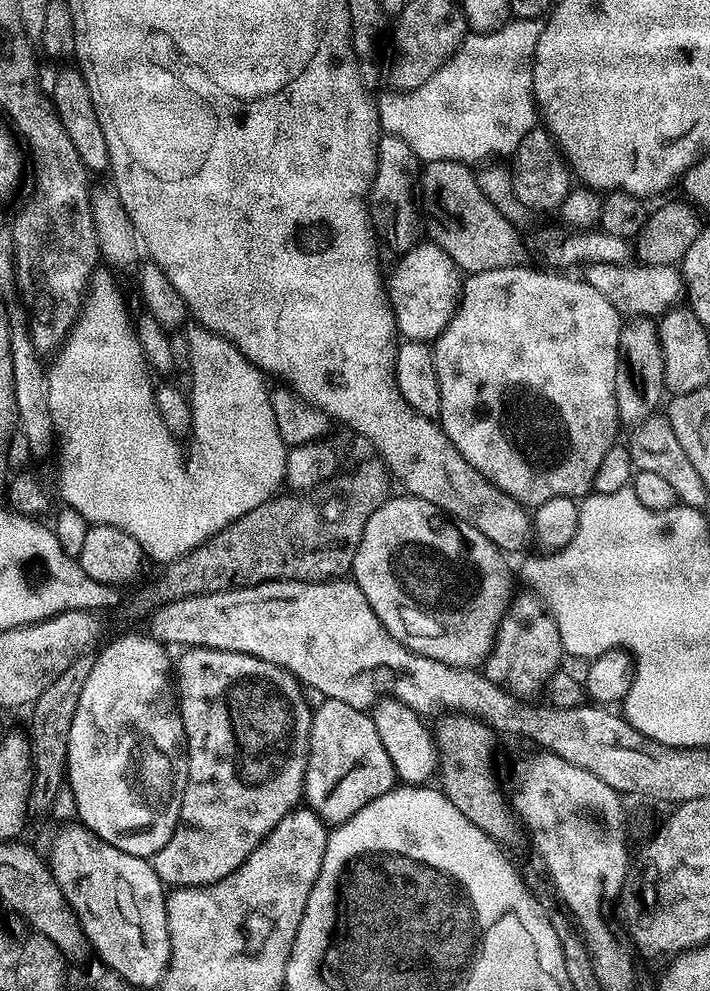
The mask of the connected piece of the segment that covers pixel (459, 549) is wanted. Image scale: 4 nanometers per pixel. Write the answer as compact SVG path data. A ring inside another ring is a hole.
M393 495L385 500L382 506L378 506L378 510L374 510L374 514L370 514L370 522L366 522L366 530L362 530L360 545L354 554L351 579L360 587L362 594L366 594L366 602L370 602L370 610L374 610L374 614L378 614L378 622L382 622L384 629L402 646L406 646L414 654L434 658L451 668L479 669L487 660L496 641L500 623L504 615L508 613L508 608L514 599L514 591L512 592L513 569L512 572L508 569L508 564L504 561L507 560L505 553L501 552L498 546L494 546L494 542L490 542L490 538L486 538L486 534L482 534L482 530L474 530L474 526L470 522L462 522L457 516L451 516L450 513L444 512L438 506L417 496L399 495Z

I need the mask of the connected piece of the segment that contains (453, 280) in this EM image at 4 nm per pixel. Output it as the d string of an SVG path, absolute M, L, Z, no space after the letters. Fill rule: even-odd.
M417 242L397 259L394 270L387 273L386 287L397 333L405 341L434 342L446 330L460 304L462 273L446 250L431 242Z

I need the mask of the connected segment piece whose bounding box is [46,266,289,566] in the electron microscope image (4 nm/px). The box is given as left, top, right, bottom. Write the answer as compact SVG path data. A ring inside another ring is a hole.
M100 266L97 267L96 271L93 272L91 277L89 277L86 295L82 301L82 307L84 307L84 309L81 310L80 317L77 318L76 325L74 325L72 328L72 333L70 333L69 336L65 338L64 345L62 345L60 348L60 353L58 353L57 356L53 358L52 365L49 363L46 368L49 382L50 418L53 419L55 439L58 441L58 454L60 450L60 496L62 499L64 499L61 501L63 501L67 507L78 510L78 514L82 514L82 518L86 518L89 525L101 524L102 526L114 526L118 530L122 530L122 534L130 534L130 538L134 538L134 542L138 542L138 546L142 551L144 551L144 555L149 561L157 560L157 565L163 566L166 564L171 564L172 561L177 560L178 558L182 558L190 550L194 550L202 542L206 542L214 534L218 534L220 531L222 531L224 527L227 526L227 524L233 524L238 518L242 518L242 514L246 514L250 510L254 510L254 506L262 506L262 502L271 500L273 496L277 495L277 493L281 491L282 485L284 484L284 475L286 474L286 458L288 457L289 445L285 444L284 439L282 438L282 434L278 434L278 422L274 422L274 406L272 405L270 388L269 385L264 385L264 380L266 381L265 373L261 372L259 368L255 368L255 366L253 366L252 363L250 363L231 342L228 340L223 340L221 336L216 336L213 332L208 332L206 329L200 327L199 324L192 322L189 323L186 328L186 335L189 340L189 358L191 360L190 376L192 376L192 392L190 391L190 403L192 408L192 432L190 436L192 440L196 439L196 456L198 459L200 459L200 461L197 462L196 468L192 468L189 470L189 472L187 472L187 470L184 469L184 460L182 457L180 457L181 445L170 436L166 430L166 427L160 421L159 412L156 409L154 385L152 386L153 377L150 375L148 363L144 358L143 347L139 344L139 338L137 336L137 325L134 323L134 320L132 322L131 318L128 317L128 308L126 305L124 305L124 298L120 294L120 288L118 285L116 285L116 280L111 275L116 277L111 271L109 271L107 267Z

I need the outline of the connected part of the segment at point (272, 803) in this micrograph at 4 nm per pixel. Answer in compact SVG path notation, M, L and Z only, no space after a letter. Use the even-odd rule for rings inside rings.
M190 648L181 653L180 660L178 656L174 664L174 684L178 689L180 717L184 727L184 739L188 746L188 781L182 798L180 820L176 824L174 834L170 838L170 842L166 842L166 846L162 846L162 850L158 850L156 855L151 857L150 863L165 886L196 888L200 884L218 882L222 878L226 878L226 874L238 870L238 866L242 866L242 862L246 862L246 858L250 858L252 851L267 838L270 830L274 830L274 826L278 826L278 822L282 822L286 813L293 811L301 803L313 709L310 704L308 708L307 702L304 701L303 694L305 695L305 693L302 691L300 681L288 669L278 666L274 662L266 662L262 658L254 658L250 654L223 652L213 648Z

